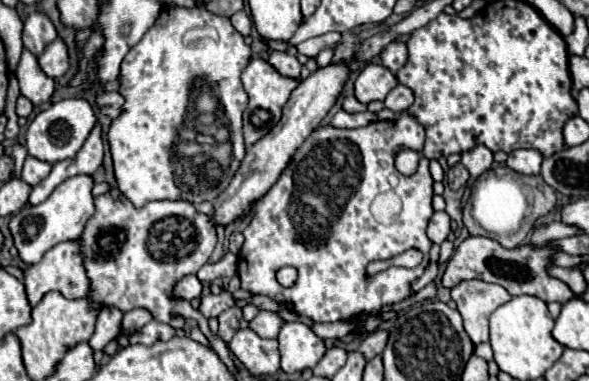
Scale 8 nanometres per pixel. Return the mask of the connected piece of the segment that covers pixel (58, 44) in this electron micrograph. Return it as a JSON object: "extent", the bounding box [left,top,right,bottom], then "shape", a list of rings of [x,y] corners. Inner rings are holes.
{"extent":[39,38,69,78],"shape":[[[57,38],[39,56],[39,66],[49,78],[59,78],[69,70],[69,48],[63,38]]]}

